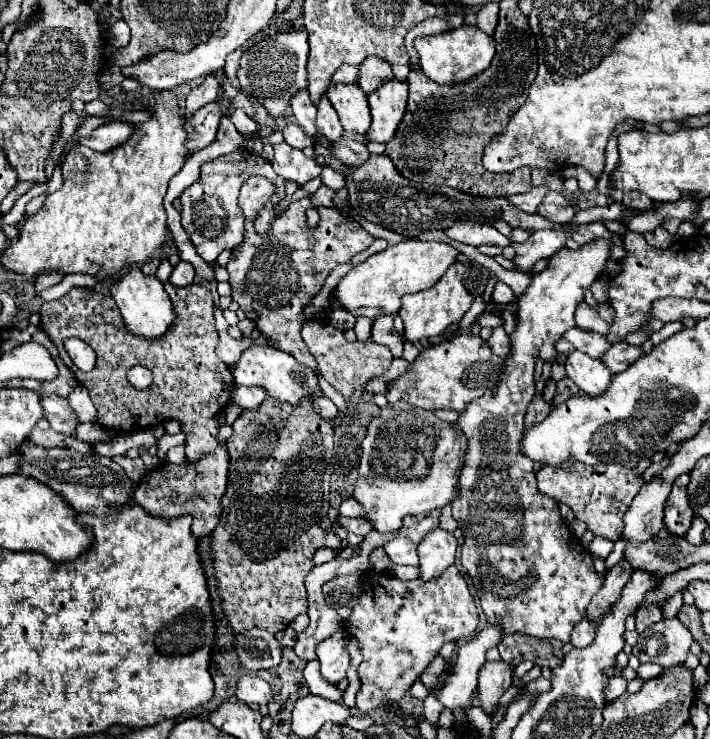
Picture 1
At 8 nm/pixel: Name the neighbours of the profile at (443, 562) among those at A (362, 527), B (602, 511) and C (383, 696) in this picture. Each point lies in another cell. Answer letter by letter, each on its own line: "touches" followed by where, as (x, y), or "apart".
A: apart
B: apart
C: touches (438, 575)

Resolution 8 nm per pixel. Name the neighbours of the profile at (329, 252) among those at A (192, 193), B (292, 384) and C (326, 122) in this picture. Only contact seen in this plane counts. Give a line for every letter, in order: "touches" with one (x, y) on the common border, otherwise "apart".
A: touches (243, 239)
B: touches (293, 357)
C: apart

